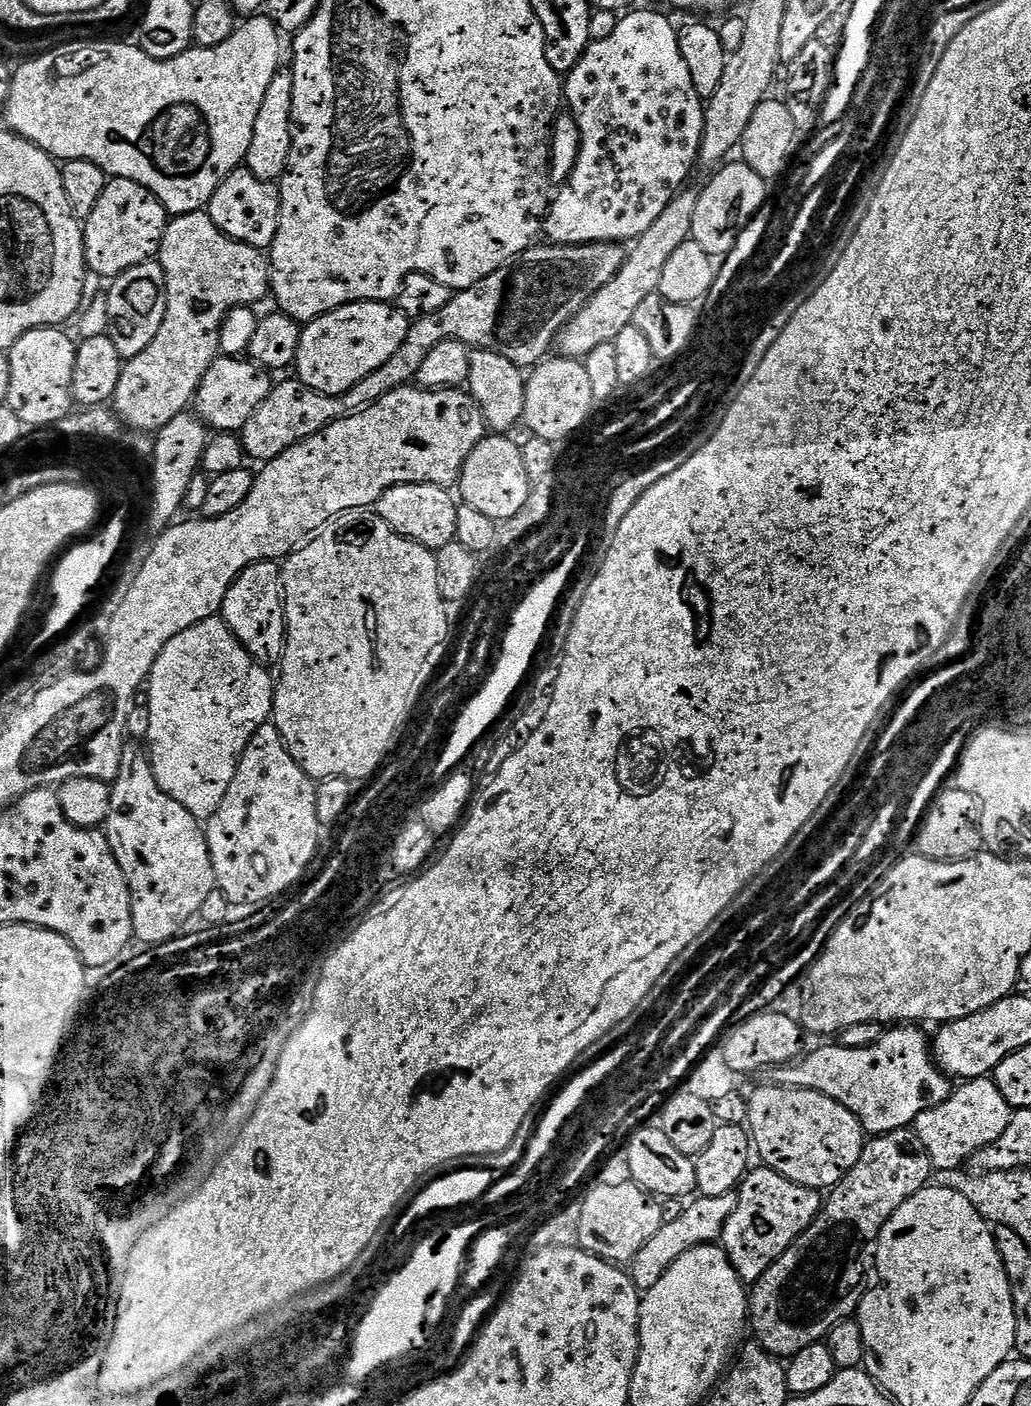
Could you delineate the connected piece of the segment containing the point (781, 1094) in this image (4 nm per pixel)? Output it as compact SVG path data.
M767 1086L751 1093L748 1102L748 1122L755 1151L767 1167L780 1172L795 1184L817 1190L831 1190L844 1175L860 1161L866 1143L866 1129L852 1111L820 1092L807 1092L805 1088Z

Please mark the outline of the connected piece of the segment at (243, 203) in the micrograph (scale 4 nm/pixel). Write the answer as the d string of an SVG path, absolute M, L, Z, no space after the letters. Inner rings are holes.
M241 166L220 183L206 209L209 216L230 238L261 250L267 249L280 233L282 196L275 183L263 180Z

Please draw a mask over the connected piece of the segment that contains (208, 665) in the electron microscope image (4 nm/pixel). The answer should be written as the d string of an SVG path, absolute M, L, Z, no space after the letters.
M223 618L203 620L194 626L190 626L190 630L182 630L182 634L170 638L170 642L166 642L162 654L158 654L158 658L154 662L152 675L146 681L146 696L148 692L146 707L150 716L150 726L148 727L146 740L147 743L152 743L152 752L150 751L152 773L161 790L166 794L170 794L170 798L174 798L174 802L186 806L186 810L190 810L190 814L196 820L207 822L216 813L218 806L222 806L222 798L226 798L226 790L230 790L230 782L234 782L238 762L244 751L248 749L250 738L254 738L254 734L262 725L269 723L272 716L272 703L276 700L276 684L274 683L273 673L271 676L267 671L271 672L261 661L255 660L244 649L243 642L232 633L231 628Z

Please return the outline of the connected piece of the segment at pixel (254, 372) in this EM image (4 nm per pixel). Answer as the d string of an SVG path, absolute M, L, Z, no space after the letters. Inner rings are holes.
M217 356L216 361L206 370L200 389L194 397L194 408L209 429L219 432L239 433L250 422L250 414L266 402L274 387L273 373L251 358Z

